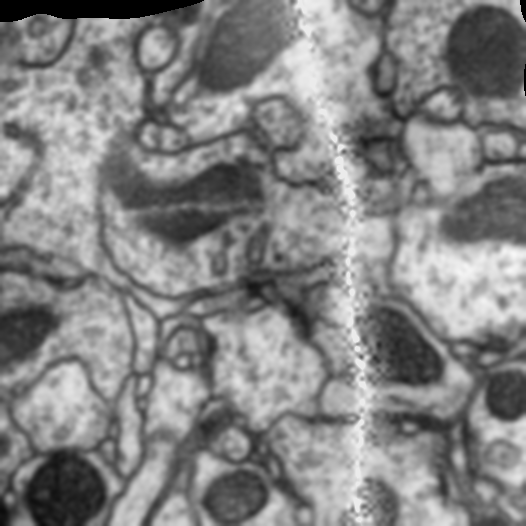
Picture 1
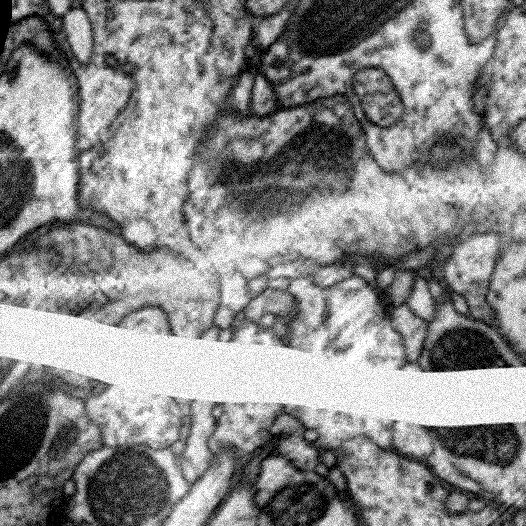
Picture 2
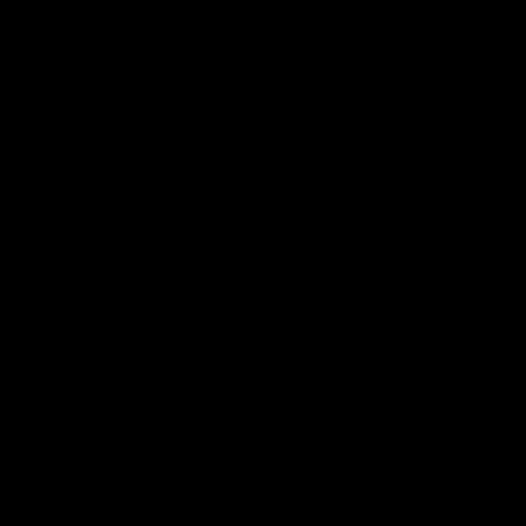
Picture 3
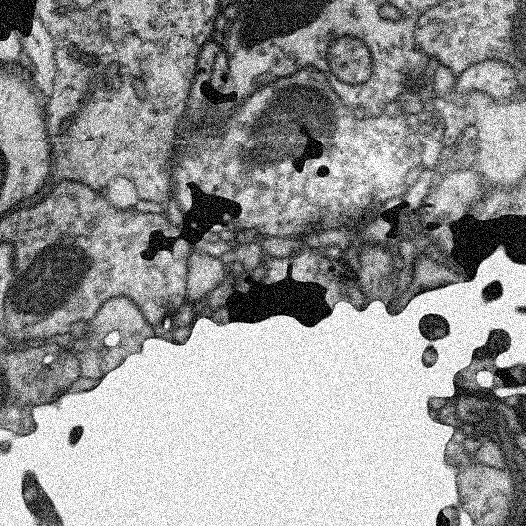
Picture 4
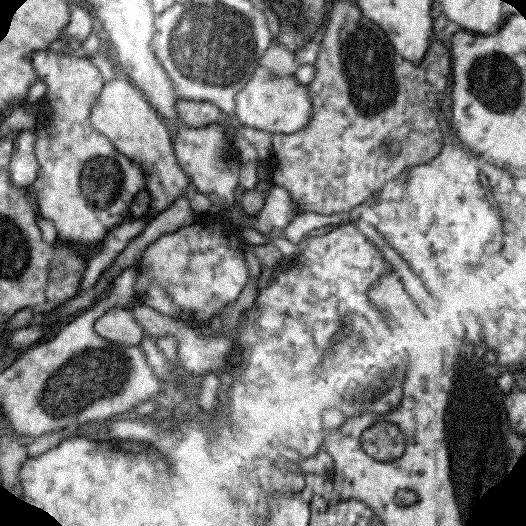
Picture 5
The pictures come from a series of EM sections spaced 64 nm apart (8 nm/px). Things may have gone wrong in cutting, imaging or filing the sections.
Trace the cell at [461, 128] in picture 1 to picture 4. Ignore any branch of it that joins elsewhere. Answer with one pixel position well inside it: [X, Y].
[512, 138]

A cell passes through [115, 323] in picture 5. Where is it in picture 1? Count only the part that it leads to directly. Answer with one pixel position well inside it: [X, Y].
[339, 399]

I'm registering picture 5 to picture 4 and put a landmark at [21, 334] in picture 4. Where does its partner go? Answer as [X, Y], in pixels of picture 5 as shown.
[341, 24]

